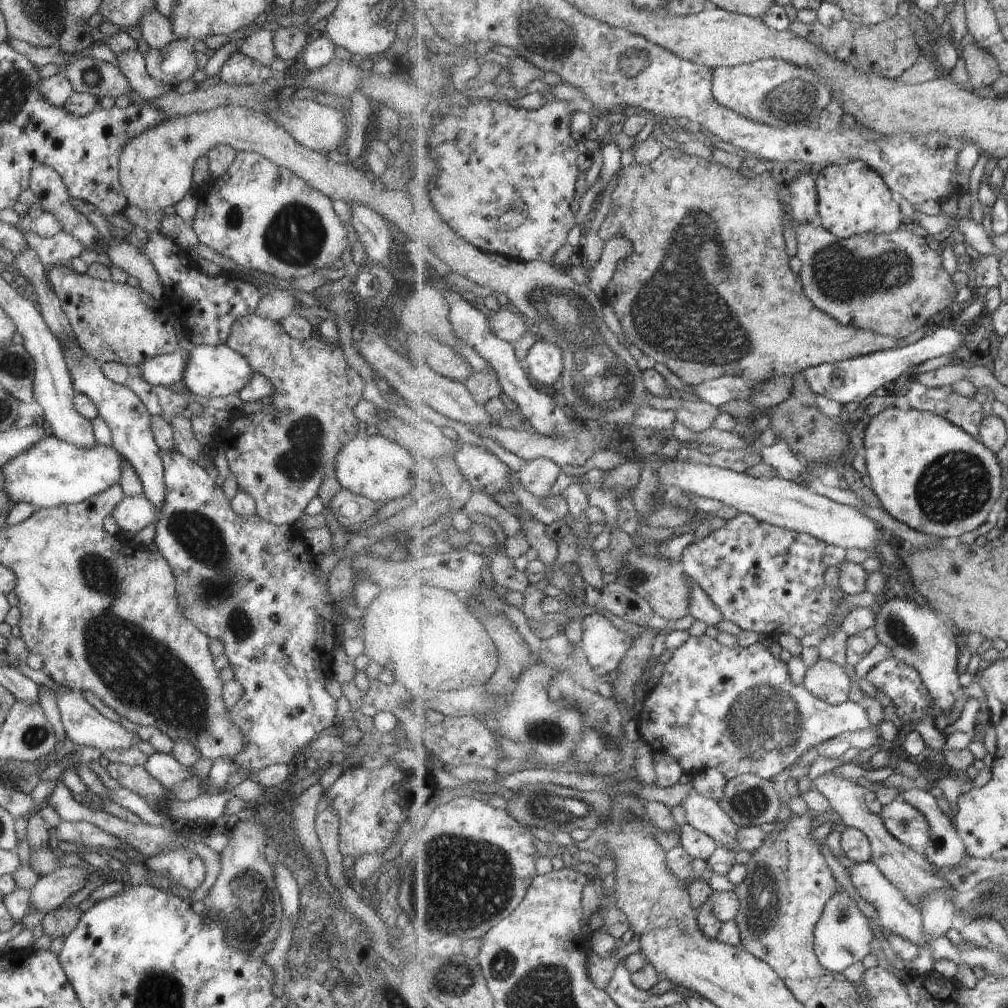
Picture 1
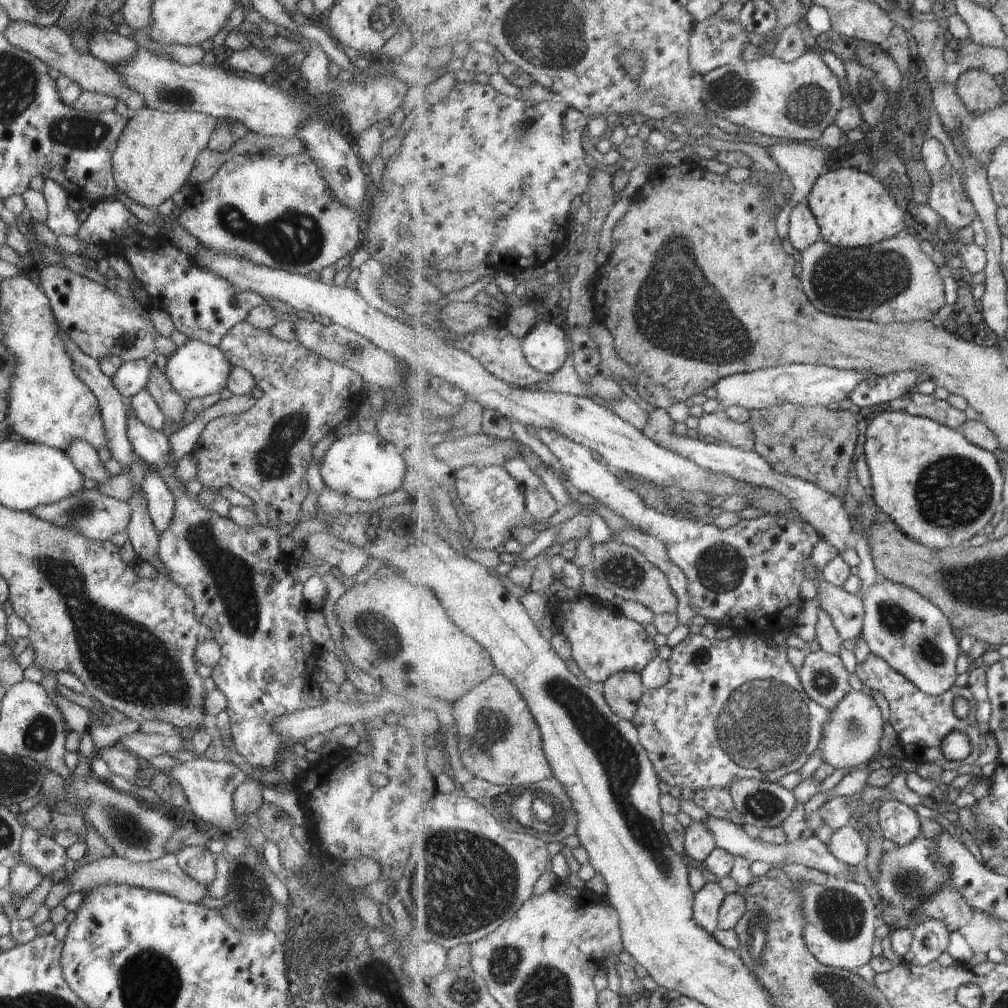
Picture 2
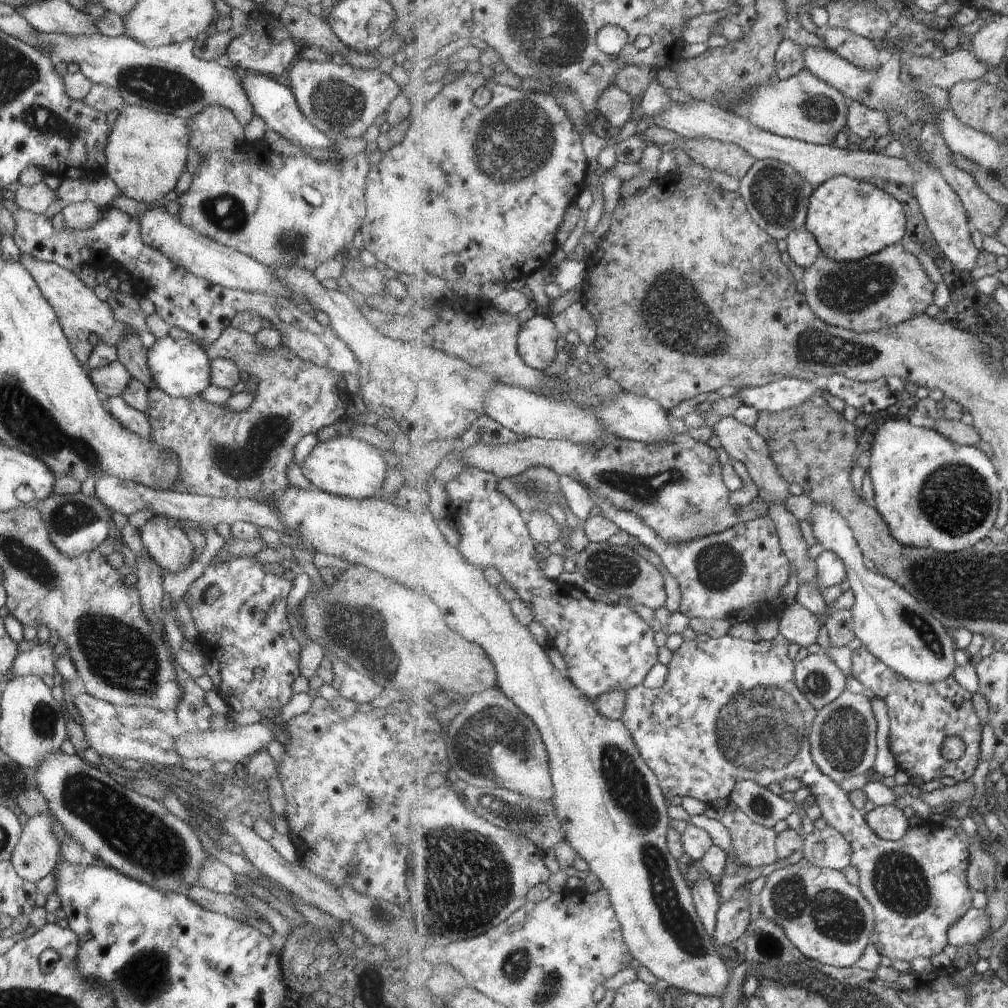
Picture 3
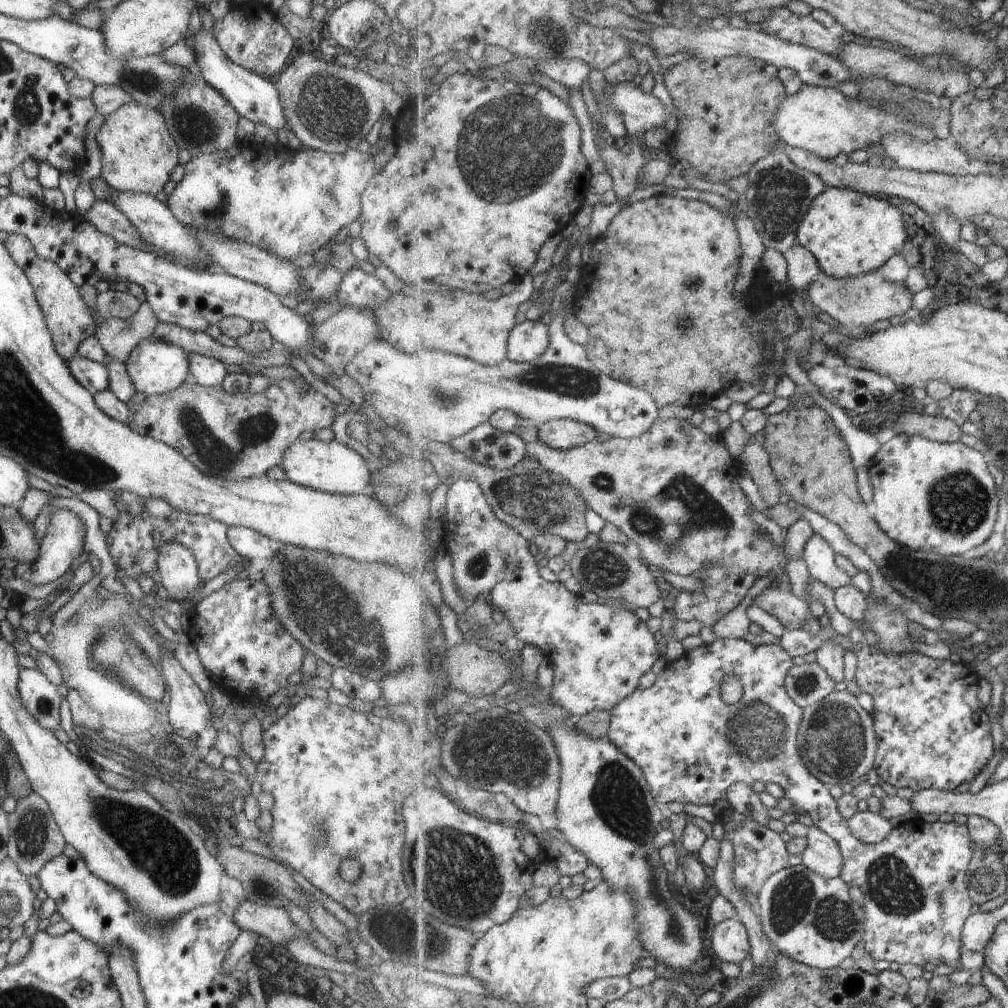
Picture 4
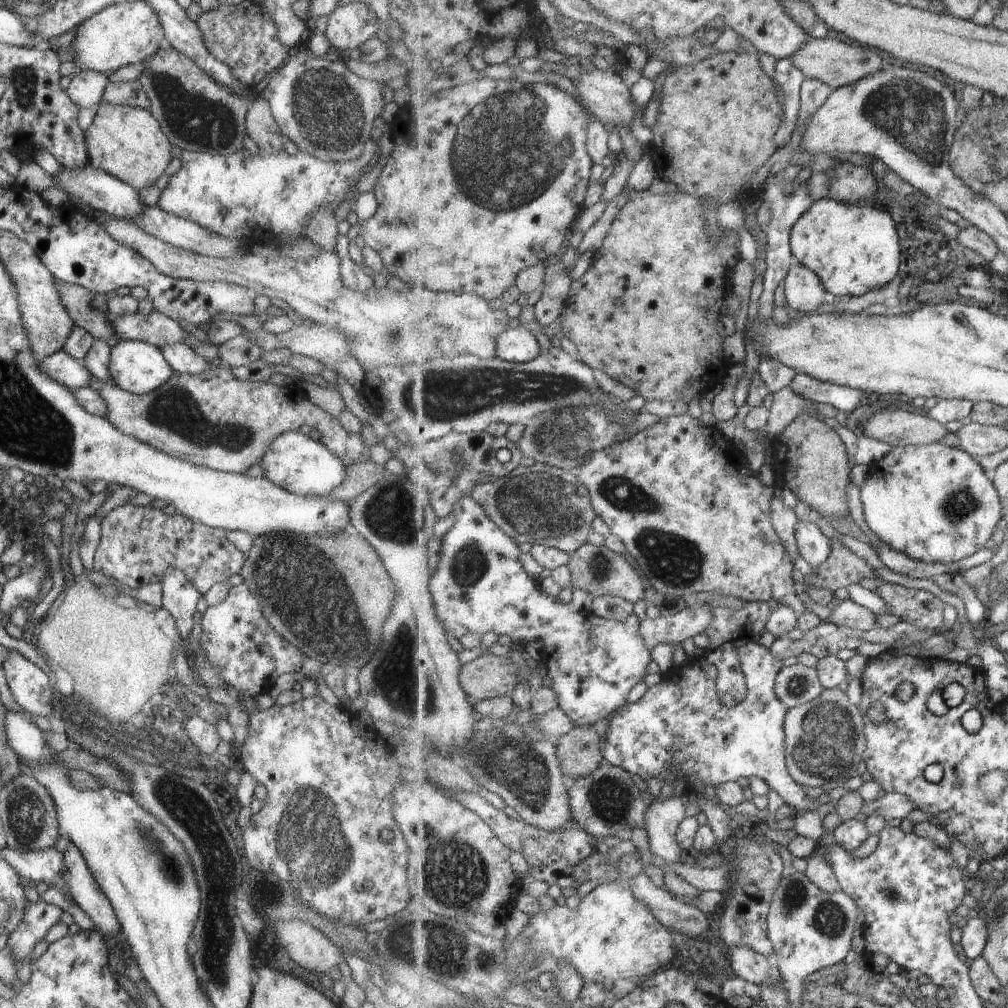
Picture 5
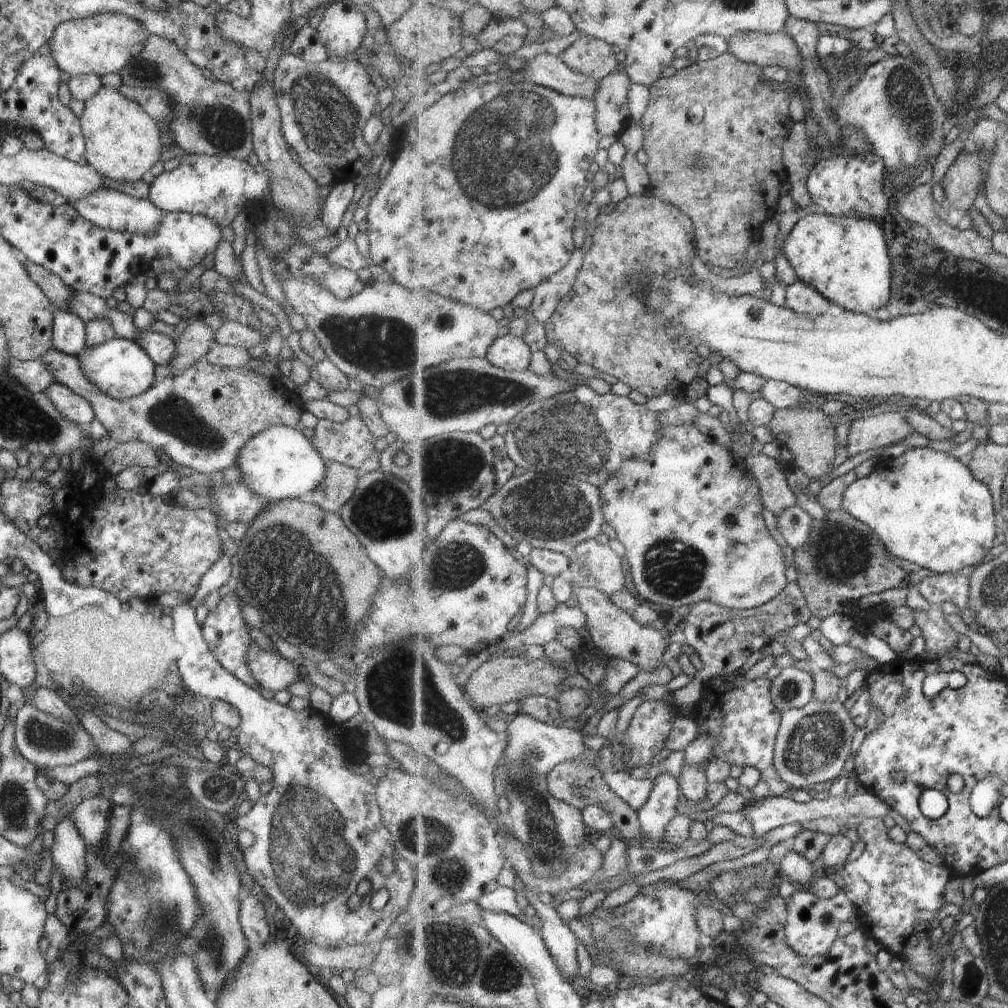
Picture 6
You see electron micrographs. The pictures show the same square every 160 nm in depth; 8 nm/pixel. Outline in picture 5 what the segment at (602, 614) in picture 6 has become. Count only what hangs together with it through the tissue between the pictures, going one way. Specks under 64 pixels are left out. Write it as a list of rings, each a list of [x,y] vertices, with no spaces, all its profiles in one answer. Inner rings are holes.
[[[703,606],[696,609],[685,608],[670,617],[659,616],[655,619],[651,619],[647,616],[641,621],[639,636],[645,640],[647,648],[653,650],[653,648],[657,648],[657,644],[672,645],[673,642],[680,642],[687,640],[687,638],[691,638],[696,634],[701,634],[701,632],[709,630],[711,624],[713,624],[713,612],[711,612],[711,610],[707,610],[707,608]]]

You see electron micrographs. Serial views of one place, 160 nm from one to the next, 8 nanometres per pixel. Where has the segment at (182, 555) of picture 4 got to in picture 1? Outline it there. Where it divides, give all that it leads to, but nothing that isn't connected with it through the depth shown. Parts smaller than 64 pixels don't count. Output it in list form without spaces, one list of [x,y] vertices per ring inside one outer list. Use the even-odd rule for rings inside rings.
[[[62,341],[61,354],[66,360],[74,392],[80,392],[89,396],[96,404],[98,416],[108,426],[112,436],[112,448],[130,464],[134,473],[142,484],[143,496],[159,510],[164,501],[163,467],[159,448],[153,440],[149,423],[150,414],[147,407],[139,400],[139,397],[127,386],[118,385],[107,380],[101,372],[99,363],[86,355],[76,344],[76,341]]]

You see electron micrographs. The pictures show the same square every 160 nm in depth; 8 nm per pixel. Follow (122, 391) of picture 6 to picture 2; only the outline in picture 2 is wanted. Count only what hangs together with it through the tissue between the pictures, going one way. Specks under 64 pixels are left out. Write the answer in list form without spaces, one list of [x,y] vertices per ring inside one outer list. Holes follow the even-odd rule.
[[[188,339],[185,344],[177,347],[177,350],[167,359],[167,364],[164,365],[164,376],[169,385],[185,400],[219,393],[225,388],[229,372],[234,367],[229,364],[229,360],[225,360],[225,354],[221,352],[221,348]]]

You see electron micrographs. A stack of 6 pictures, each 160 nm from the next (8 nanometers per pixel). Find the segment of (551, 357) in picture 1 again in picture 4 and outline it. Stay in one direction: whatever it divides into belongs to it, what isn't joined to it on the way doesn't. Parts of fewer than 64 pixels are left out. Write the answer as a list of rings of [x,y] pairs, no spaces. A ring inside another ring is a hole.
[[[526,320],[510,334],[509,359],[519,363],[535,362],[541,358],[551,344],[549,325],[540,320]]]

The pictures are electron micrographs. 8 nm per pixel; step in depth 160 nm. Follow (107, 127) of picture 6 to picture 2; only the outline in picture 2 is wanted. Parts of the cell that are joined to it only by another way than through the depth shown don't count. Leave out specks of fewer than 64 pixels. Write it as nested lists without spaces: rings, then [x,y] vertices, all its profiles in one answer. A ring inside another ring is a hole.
[[[145,107],[131,114],[129,122],[121,130],[121,136],[117,138],[111,160],[117,191],[139,206],[156,209],[186,184],[197,154],[206,148],[211,132],[223,124],[229,126],[234,141],[251,134],[251,130],[237,120],[201,112],[177,110],[169,113]]]

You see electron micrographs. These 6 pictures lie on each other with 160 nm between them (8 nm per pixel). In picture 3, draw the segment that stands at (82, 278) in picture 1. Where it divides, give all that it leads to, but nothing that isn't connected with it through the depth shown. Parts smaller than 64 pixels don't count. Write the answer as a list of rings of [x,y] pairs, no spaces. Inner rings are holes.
[[[23,252],[19,254],[19,263],[26,272],[29,272],[39,291],[43,294],[43,298],[48,301],[59,326],[61,326],[61,331],[65,334],[65,339],[69,342],[71,352],[82,366],[85,367],[91,350],[97,344],[107,344],[115,348],[125,334],[134,330],[129,324],[117,322],[113,318],[111,308],[105,302],[101,302],[93,294],[93,290],[85,286],[73,272],[54,263],[33,260],[31,256],[27,256]]]

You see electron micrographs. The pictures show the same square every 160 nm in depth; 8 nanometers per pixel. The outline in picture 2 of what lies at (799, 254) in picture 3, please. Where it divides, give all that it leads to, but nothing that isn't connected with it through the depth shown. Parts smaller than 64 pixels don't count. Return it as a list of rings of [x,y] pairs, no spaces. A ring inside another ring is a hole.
[[[807,200],[792,208],[788,226],[790,229],[788,240],[794,250],[800,254],[805,252],[809,246],[813,246],[815,242],[824,241],[820,225],[815,220],[815,214],[813,214]]]

